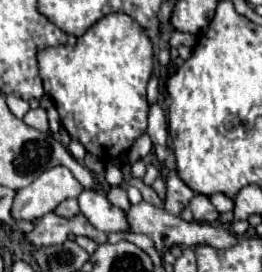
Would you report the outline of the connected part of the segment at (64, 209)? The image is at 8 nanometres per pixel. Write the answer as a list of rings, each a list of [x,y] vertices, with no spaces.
[[[66,199],[66,201],[62,201],[62,203],[56,207],[56,215],[58,215],[58,217],[72,219],[72,217],[76,217],[78,213],[80,213],[80,209],[78,209],[76,199]]]

